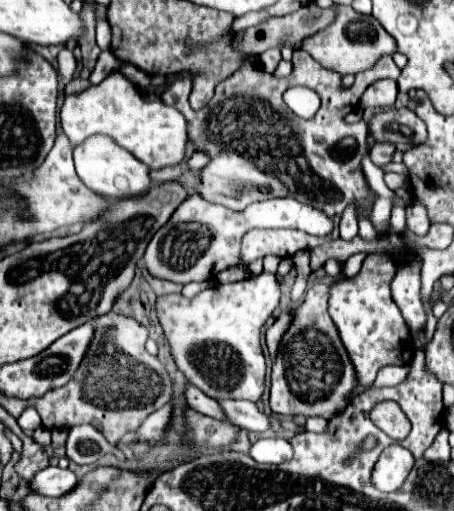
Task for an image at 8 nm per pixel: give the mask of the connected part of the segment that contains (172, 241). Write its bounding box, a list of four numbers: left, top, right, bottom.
[144,196,334,284]

